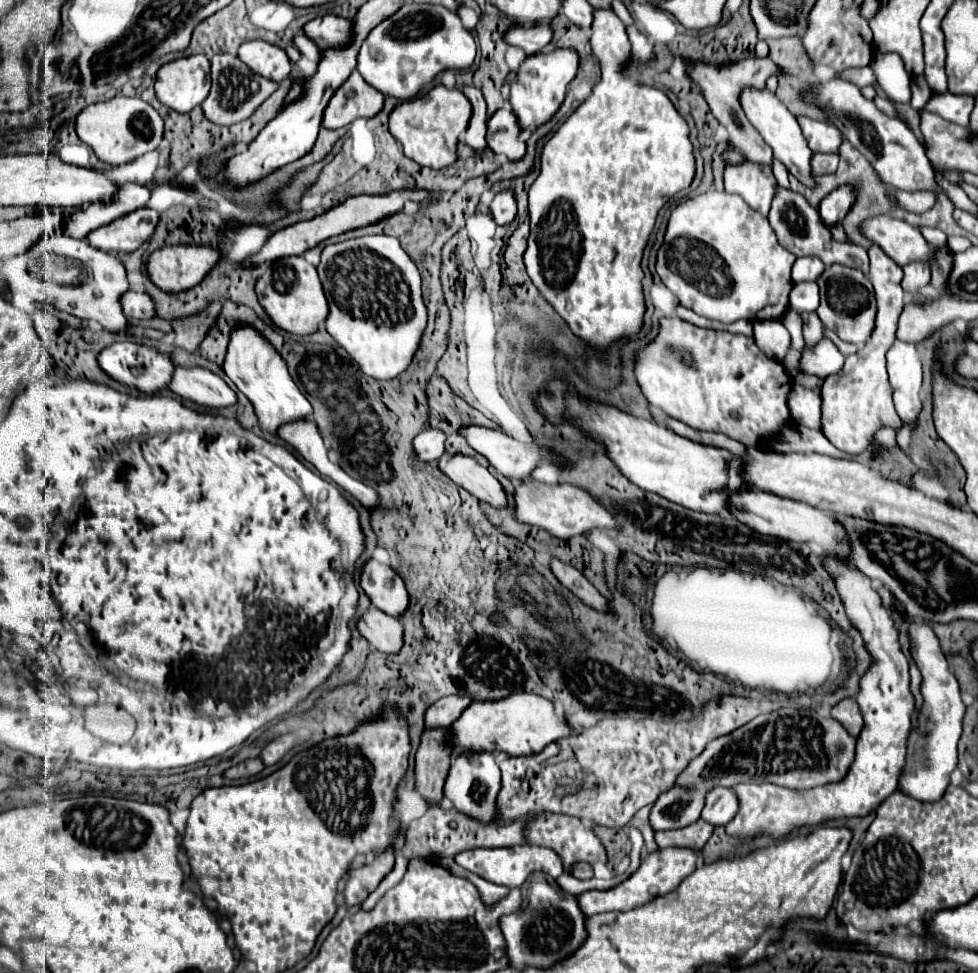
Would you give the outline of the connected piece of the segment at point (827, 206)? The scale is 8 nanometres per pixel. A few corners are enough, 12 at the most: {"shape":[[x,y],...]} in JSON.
{"shape":[[841,186],[819,204],[821,222],[831,228],[853,204],[849,186]]}

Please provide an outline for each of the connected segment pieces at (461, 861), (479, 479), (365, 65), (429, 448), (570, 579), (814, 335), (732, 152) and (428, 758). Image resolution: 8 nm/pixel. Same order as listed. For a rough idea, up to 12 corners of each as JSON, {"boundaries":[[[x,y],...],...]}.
{"boundaries":[[[473,848],[455,862],[487,882],[519,888],[531,872],[553,878],[563,860],[551,848]],[[455,456],[439,468],[479,500],[509,506],[501,482],[475,458]],[[407,2],[369,32],[357,70],[409,100],[477,46],[455,12]],[[429,426],[413,440],[421,460],[443,454],[447,436],[441,428]],[[553,558],[559,582],[597,612],[609,612],[607,598],[573,566]],[[801,314],[805,346],[813,348],[823,338],[817,314]],[[727,144],[723,160],[729,164],[743,164],[747,158],[733,144]],[[447,728],[425,732],[415,754],[415,790],[443,802],[451,764]]]}

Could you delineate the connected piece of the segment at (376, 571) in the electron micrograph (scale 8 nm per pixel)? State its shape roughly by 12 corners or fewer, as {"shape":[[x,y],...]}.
{"shape":[[371,558],[359,586],[373,606],[401,618],[409,608],[405,582]]}

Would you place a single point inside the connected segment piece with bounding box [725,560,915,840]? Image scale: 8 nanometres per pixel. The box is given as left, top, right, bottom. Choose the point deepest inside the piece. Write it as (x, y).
(887, 704)

